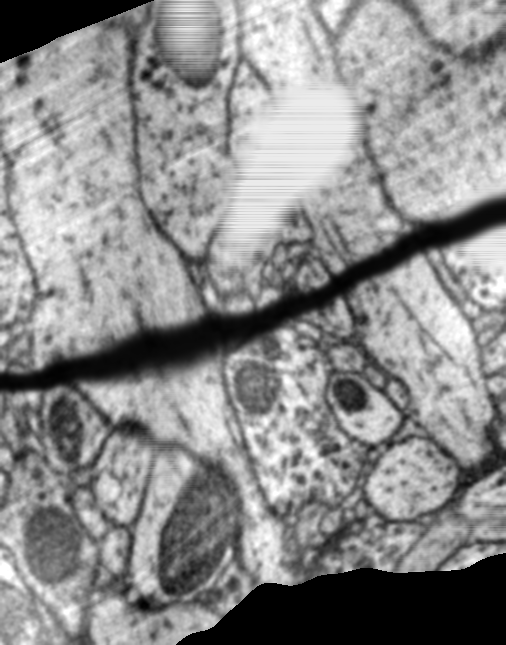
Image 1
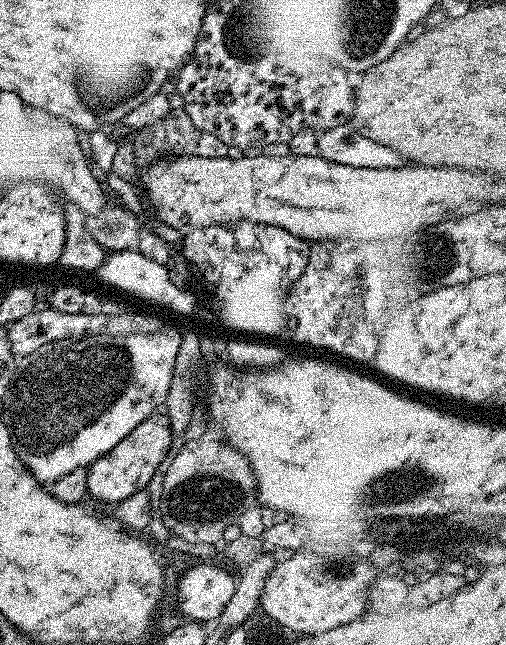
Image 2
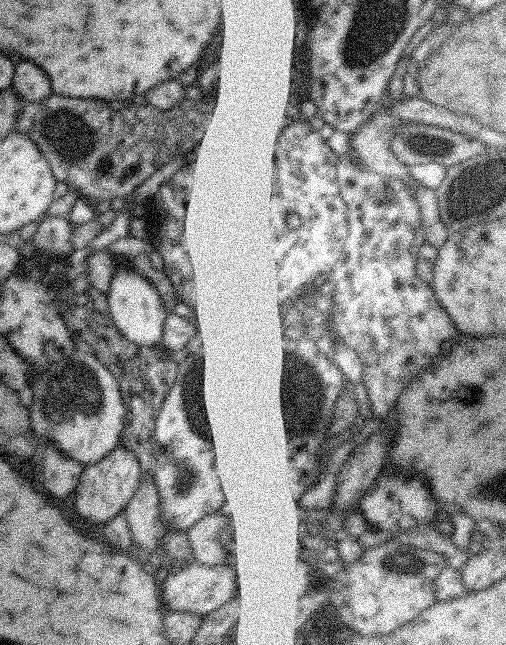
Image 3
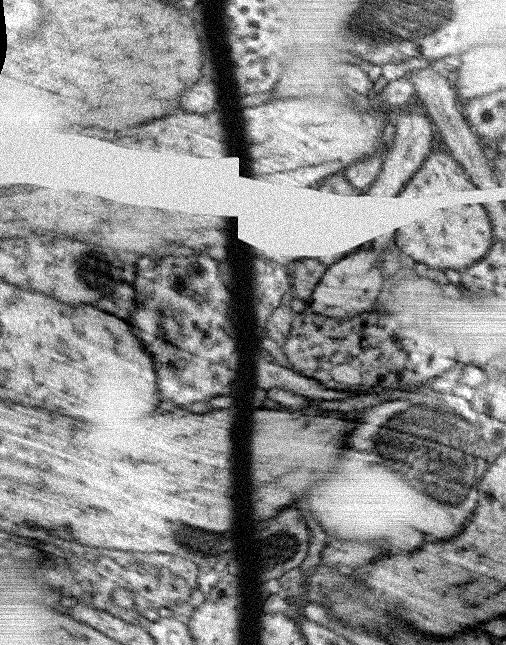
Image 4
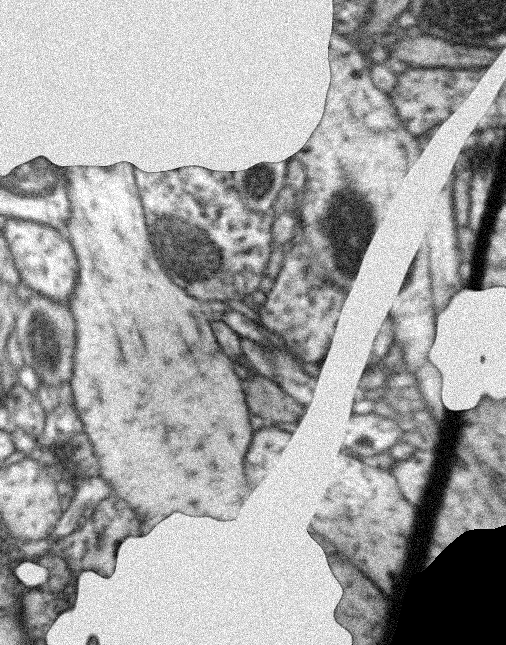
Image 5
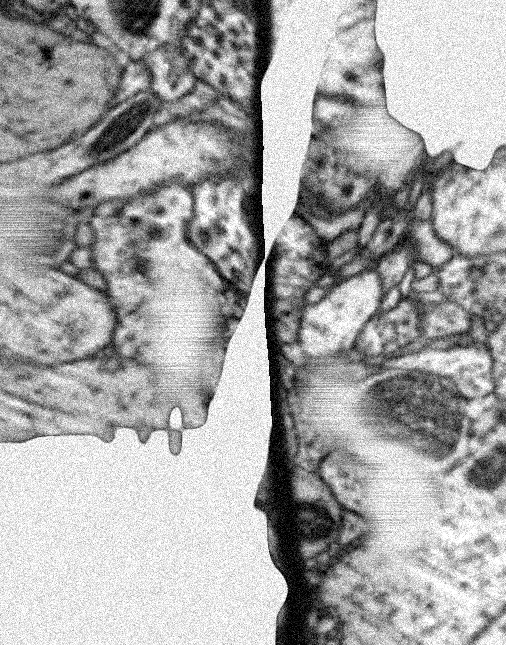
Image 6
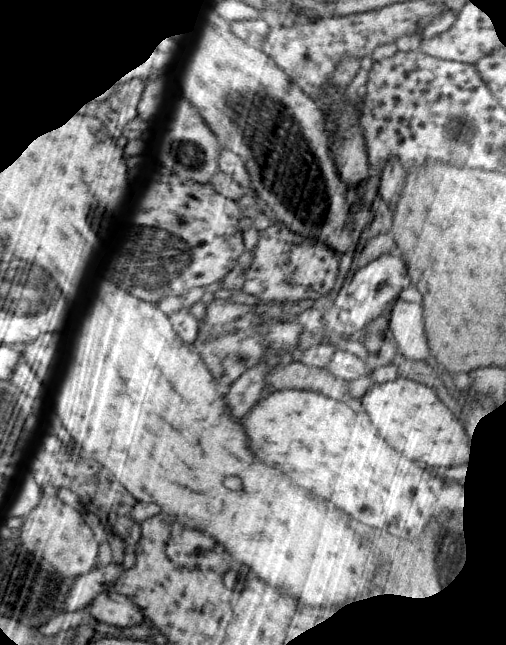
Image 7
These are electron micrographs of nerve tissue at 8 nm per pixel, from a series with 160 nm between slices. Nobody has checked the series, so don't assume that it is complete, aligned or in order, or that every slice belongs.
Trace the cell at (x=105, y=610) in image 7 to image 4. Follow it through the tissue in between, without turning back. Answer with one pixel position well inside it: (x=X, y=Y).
(x=175, y=640)

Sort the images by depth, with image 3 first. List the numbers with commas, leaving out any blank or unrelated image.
3, 6, 2, 4, 1, 5, 7

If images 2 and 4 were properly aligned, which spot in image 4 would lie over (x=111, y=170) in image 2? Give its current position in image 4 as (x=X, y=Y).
(x=357, y=127)

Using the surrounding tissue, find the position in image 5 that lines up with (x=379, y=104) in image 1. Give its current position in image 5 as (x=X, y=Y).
(x=488, y=424)

